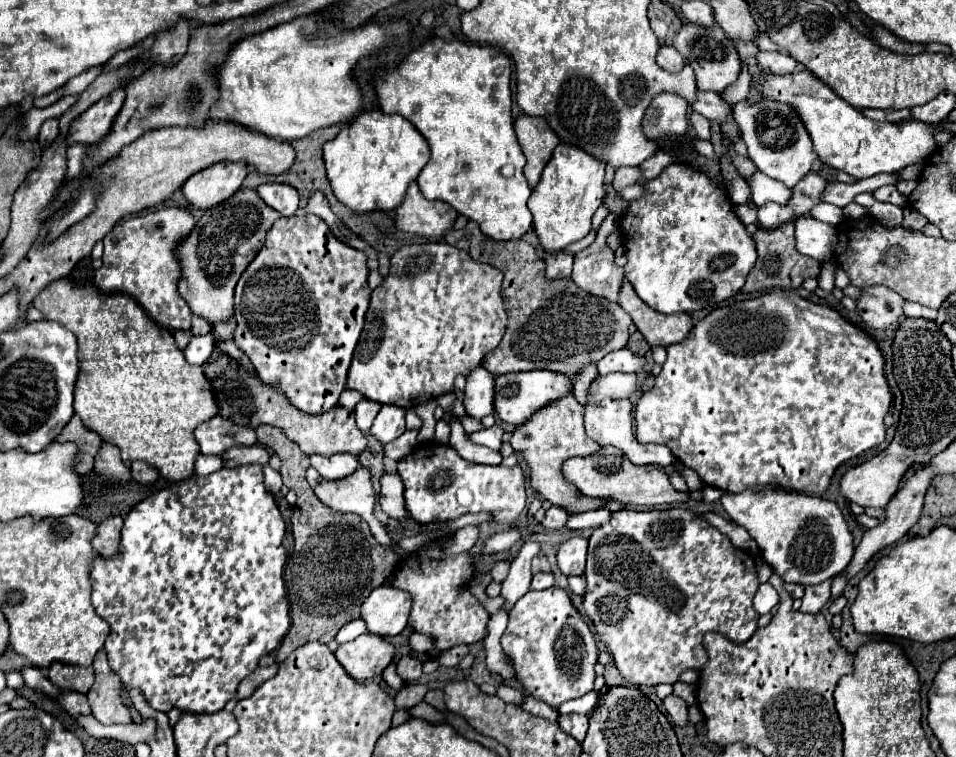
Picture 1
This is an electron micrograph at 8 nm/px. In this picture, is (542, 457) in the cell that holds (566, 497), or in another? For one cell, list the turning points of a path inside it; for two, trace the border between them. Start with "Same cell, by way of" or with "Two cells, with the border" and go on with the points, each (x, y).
Same cell, by way of (551, 472)

